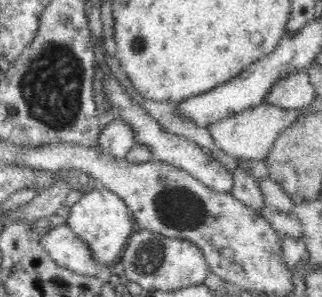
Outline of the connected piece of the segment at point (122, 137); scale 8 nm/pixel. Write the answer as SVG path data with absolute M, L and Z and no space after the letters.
M112 118L99 133L96 144L99 152L110 154L118 159L124 156L136 145L133 129L122 118Z

